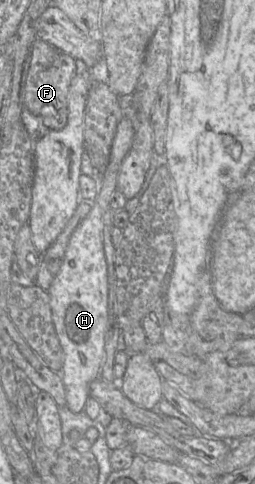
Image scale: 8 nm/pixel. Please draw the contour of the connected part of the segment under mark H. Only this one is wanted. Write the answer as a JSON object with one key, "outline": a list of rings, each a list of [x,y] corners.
{"outline":[[[123,118],[117,125],[112,141],[108,166],[103,175],[103,185],[88,215],[72,233],[62,265],[48,289],[52,320],[60,341],[64,363],[60,375],[65,388],[66,406],[80,413],[90,397],[89,385],[100,377],[104,363],[105,336],[109,329],[108,272],[103,246],[102,216],[110,208],[112,195],[123,159],[129,153],[134,138],[131,120]]]}

